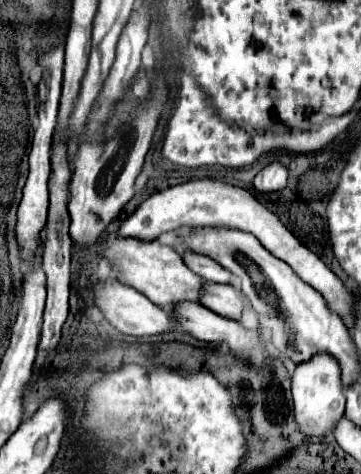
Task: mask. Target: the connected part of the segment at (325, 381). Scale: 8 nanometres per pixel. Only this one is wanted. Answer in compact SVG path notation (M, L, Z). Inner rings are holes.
M319 353L315 355L315 359L297 365L293 373L293 403L295 403L295 421L303 435L309 437L333 435L337 421L345 413L345 395L339 365L335 363L335 359L331 359L331 355Z

